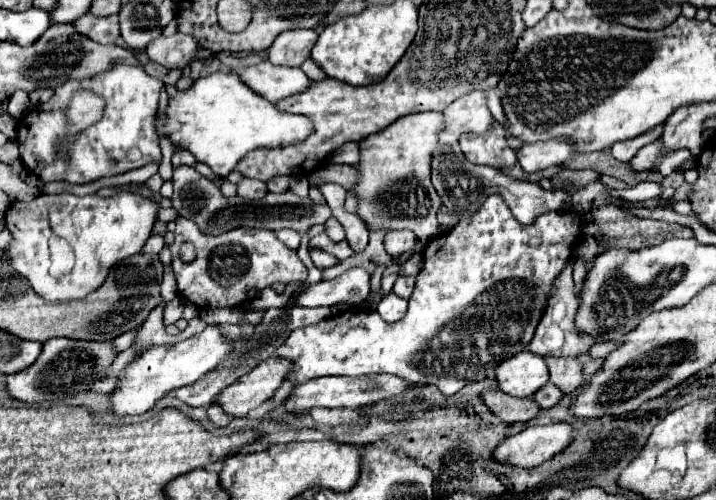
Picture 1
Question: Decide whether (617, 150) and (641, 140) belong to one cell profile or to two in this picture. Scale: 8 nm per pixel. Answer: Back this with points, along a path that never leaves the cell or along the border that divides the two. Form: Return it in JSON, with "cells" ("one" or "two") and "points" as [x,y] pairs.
{"cells":"one","points":[[630,151]]}

